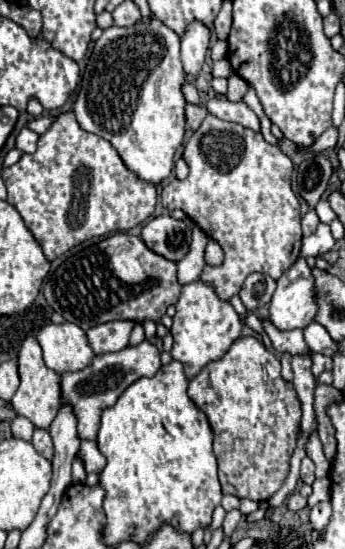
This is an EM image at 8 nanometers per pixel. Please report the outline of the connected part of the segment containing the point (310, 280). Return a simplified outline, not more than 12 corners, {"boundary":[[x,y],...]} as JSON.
{"boundary":[[298,258],[278,280],[270,320],[306,328],[318,314],[314,274]]}

